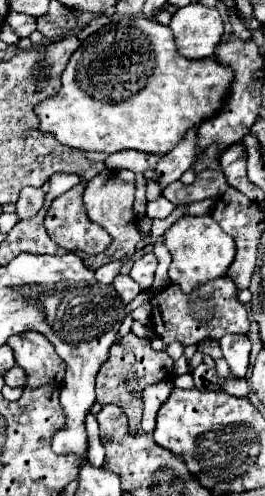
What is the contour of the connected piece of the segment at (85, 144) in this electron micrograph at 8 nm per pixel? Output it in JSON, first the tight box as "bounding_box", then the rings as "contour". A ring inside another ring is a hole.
{"bounding_box":[34,16,232,154],"contour":[[[122,16],[90,34],[72,54],[58,94],[36,104],[34,112],[40,120],[40,130],[52,134],[60,144],[84,152],[120,152],[140,150],[148,154],[170,152],[194,124],[212,116],[222,106],[222,96],[228,90],[232,72],[220,66],[214,58],[186,60],[178,54],[172,30],[142,16]]]}

